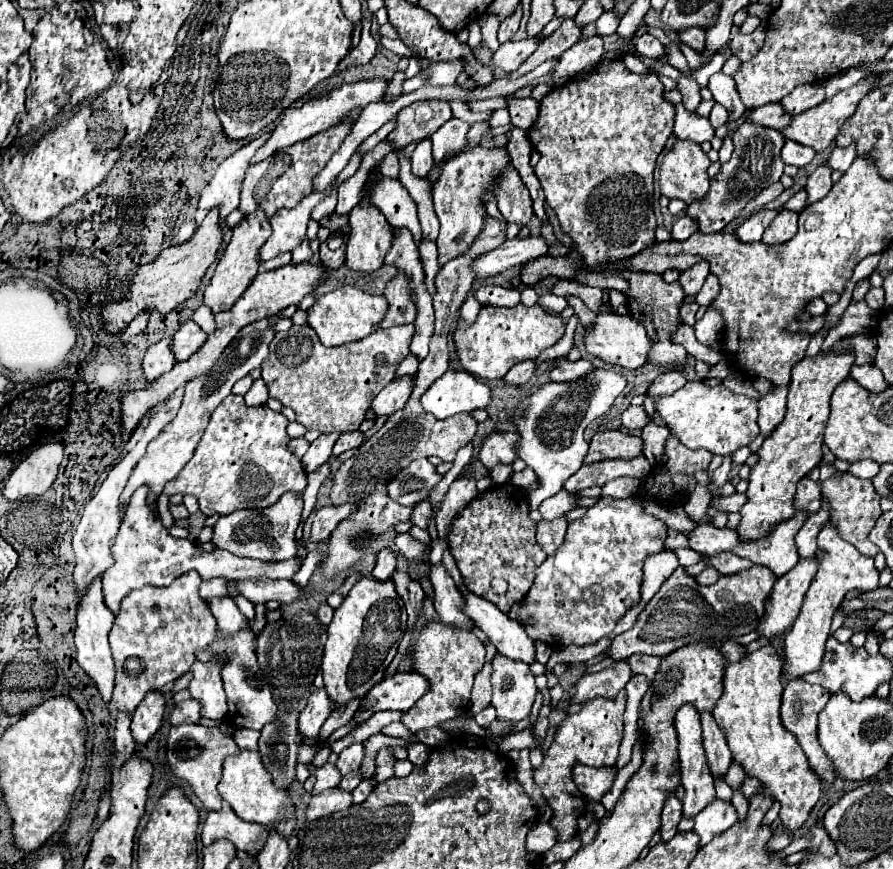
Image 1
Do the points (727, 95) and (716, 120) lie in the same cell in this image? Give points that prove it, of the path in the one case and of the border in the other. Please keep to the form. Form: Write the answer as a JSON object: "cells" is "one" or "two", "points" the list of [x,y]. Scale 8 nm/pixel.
{"cells":"two","points":[[716,103],[723,105],[728,110],[728,124]]}

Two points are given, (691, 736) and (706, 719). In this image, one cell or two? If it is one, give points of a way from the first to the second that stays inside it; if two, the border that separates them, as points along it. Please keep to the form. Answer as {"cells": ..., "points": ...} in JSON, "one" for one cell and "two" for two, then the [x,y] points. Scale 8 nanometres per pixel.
{"cells":"two","points":[[701,714],[700,721],[703,731],[704,753],[706,753],[707,755],[708,769],[711,771],[712,777],[714,777]]}

